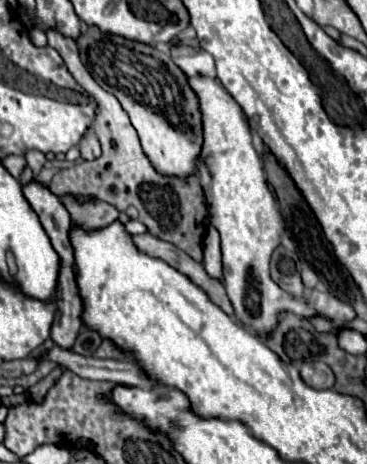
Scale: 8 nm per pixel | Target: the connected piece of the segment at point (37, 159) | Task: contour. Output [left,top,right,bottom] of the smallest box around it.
[25,150,45,176]

